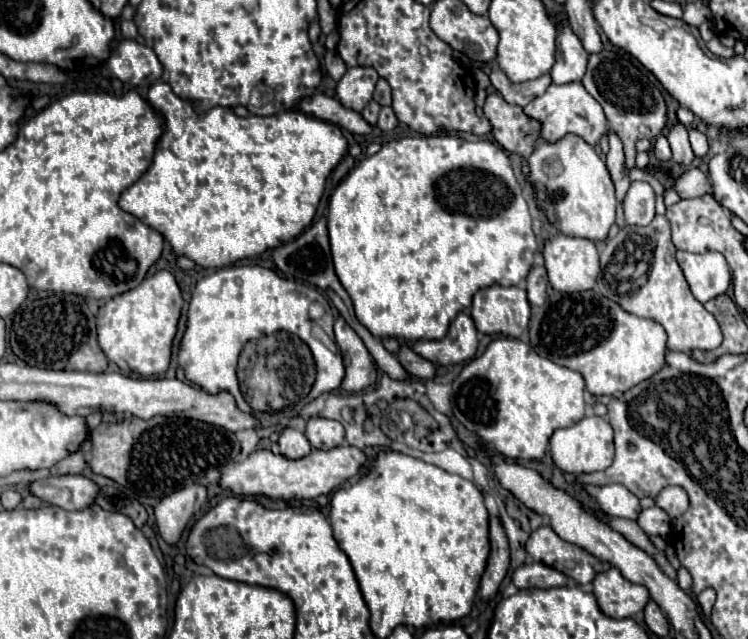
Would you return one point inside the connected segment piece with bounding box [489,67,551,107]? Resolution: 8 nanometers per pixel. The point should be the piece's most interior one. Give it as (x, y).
(517, 93)

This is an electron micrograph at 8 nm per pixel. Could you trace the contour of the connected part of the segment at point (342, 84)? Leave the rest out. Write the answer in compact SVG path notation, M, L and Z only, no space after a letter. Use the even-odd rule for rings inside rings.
M351 67L337 83L337 99L343 107L361 113L373 97L377 79L379 75L373 67Z

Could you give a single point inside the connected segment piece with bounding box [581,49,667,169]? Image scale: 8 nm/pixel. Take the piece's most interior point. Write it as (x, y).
(632, 101)

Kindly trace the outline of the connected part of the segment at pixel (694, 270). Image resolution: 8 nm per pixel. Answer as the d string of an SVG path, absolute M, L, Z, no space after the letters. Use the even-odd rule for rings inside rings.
M677 251L677 261L685 273L685 279L697 301L707 303L709 299L723 295L731 285L731 271L725 257L717 251L689 253Z

